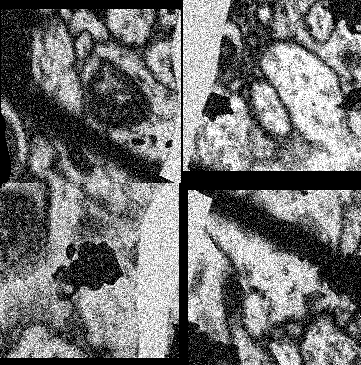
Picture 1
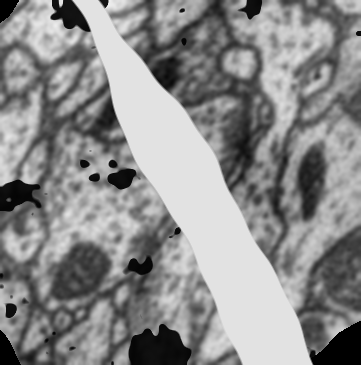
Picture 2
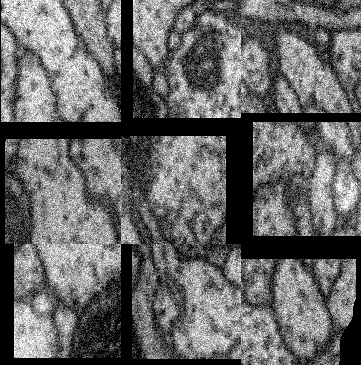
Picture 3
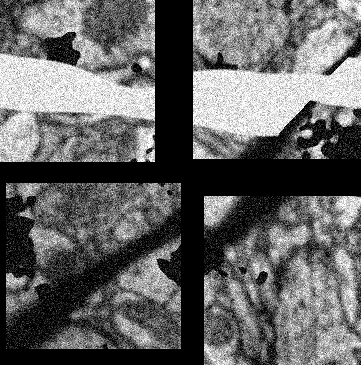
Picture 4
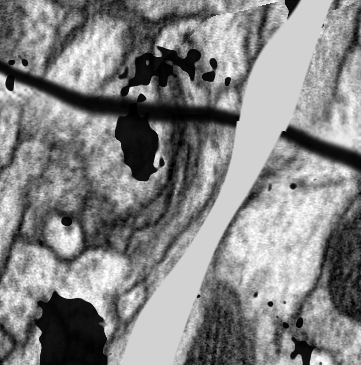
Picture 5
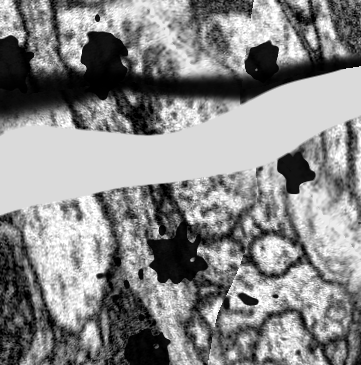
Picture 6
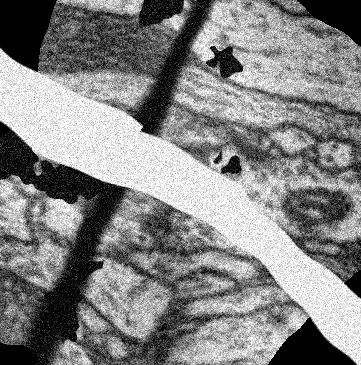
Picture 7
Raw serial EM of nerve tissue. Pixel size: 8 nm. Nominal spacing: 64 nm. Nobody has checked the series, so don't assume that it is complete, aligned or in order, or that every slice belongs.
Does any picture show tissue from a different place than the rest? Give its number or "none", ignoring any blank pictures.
4

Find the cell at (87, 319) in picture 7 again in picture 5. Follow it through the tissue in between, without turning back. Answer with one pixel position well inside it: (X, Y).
(6, 136)

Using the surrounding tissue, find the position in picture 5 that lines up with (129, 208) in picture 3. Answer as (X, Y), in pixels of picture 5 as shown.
(182, 191)

